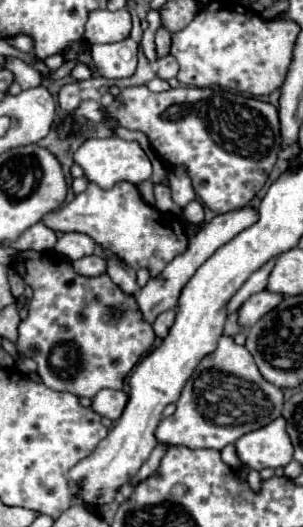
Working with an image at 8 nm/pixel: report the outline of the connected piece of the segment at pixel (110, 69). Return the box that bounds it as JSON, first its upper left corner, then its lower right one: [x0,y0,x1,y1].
[91,38,137,78]

